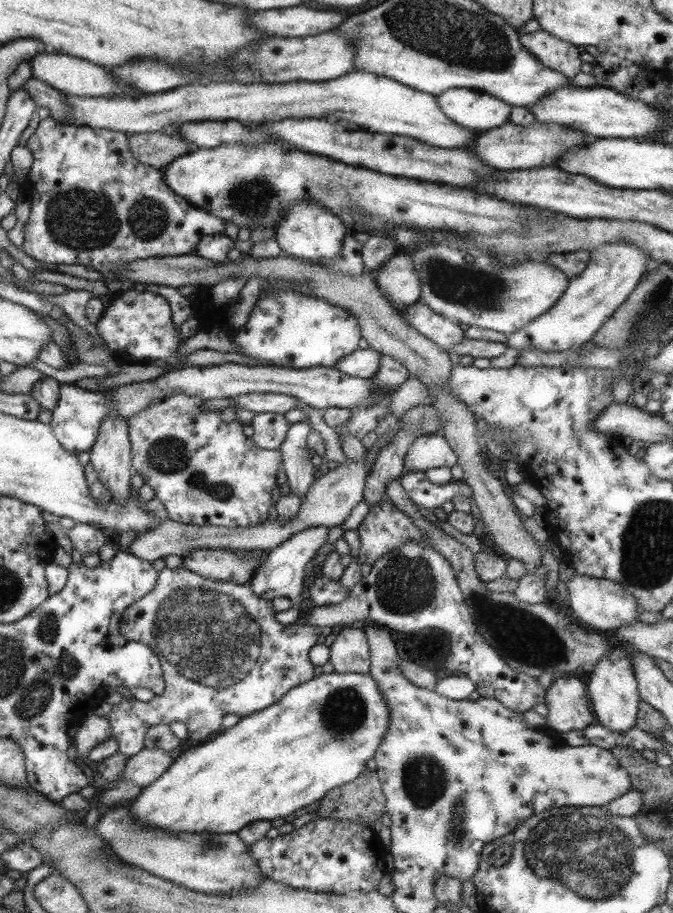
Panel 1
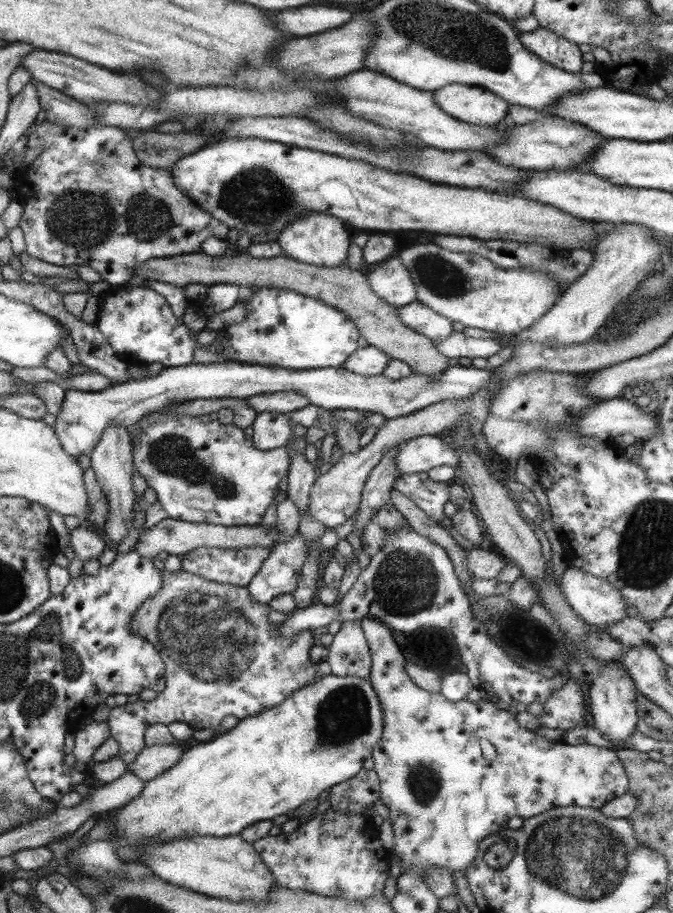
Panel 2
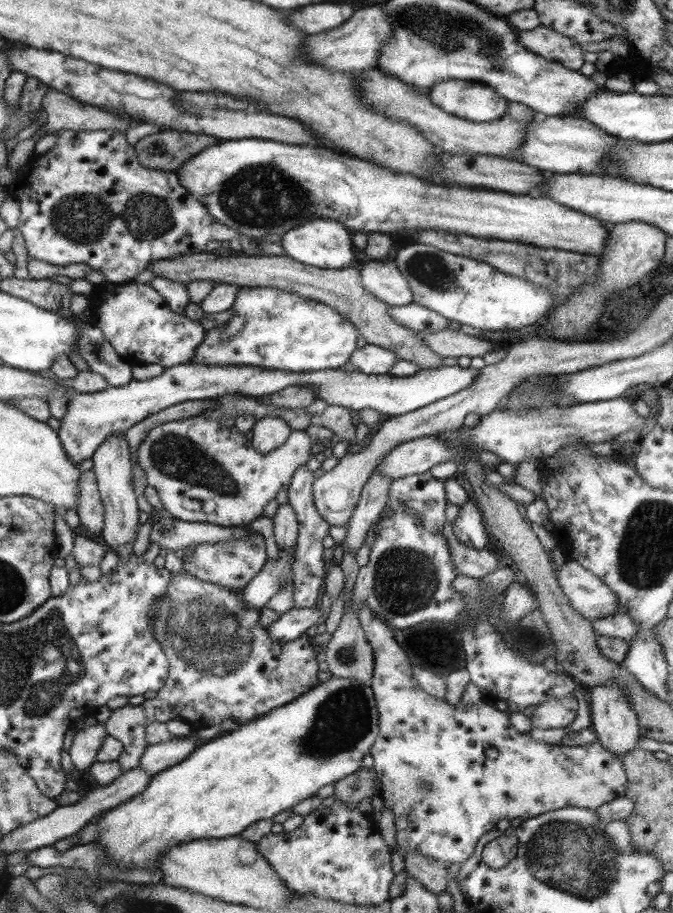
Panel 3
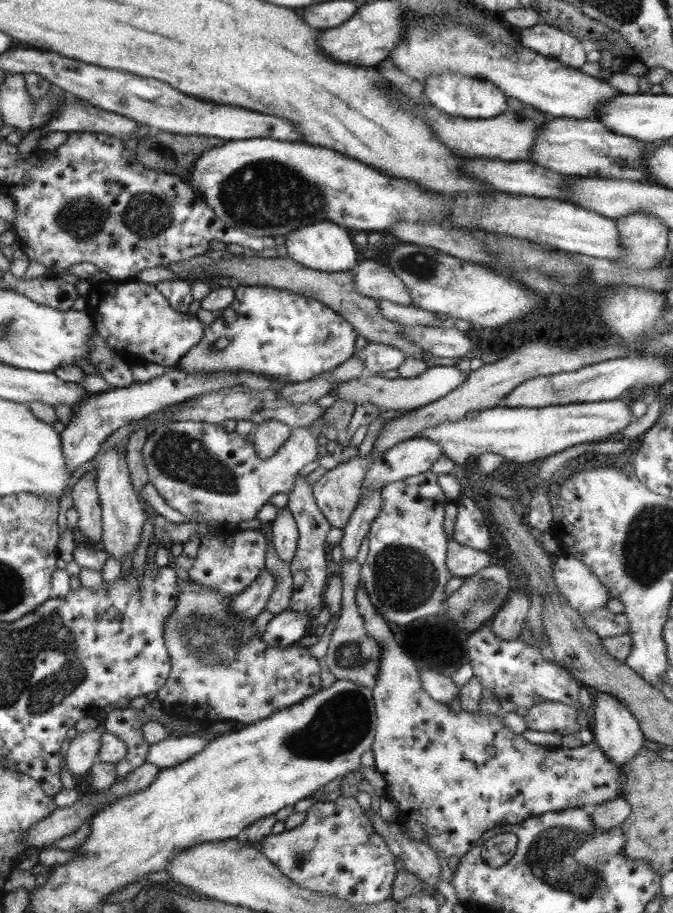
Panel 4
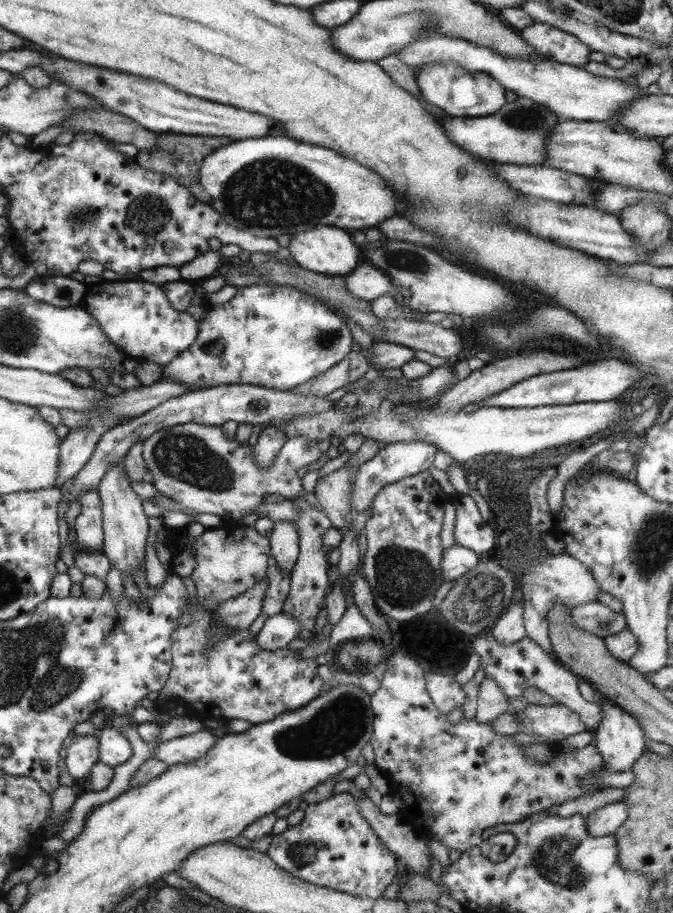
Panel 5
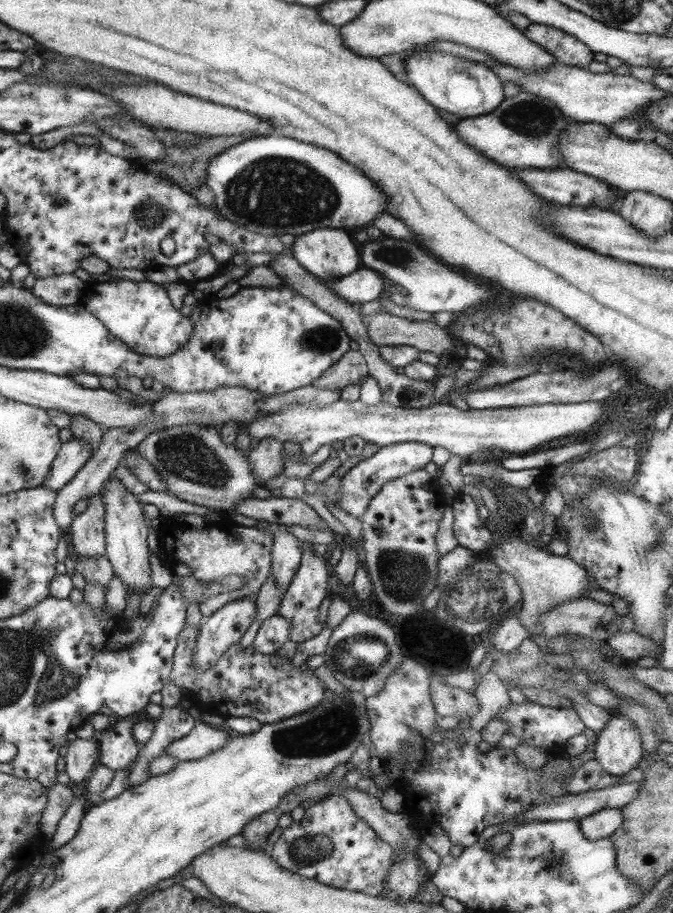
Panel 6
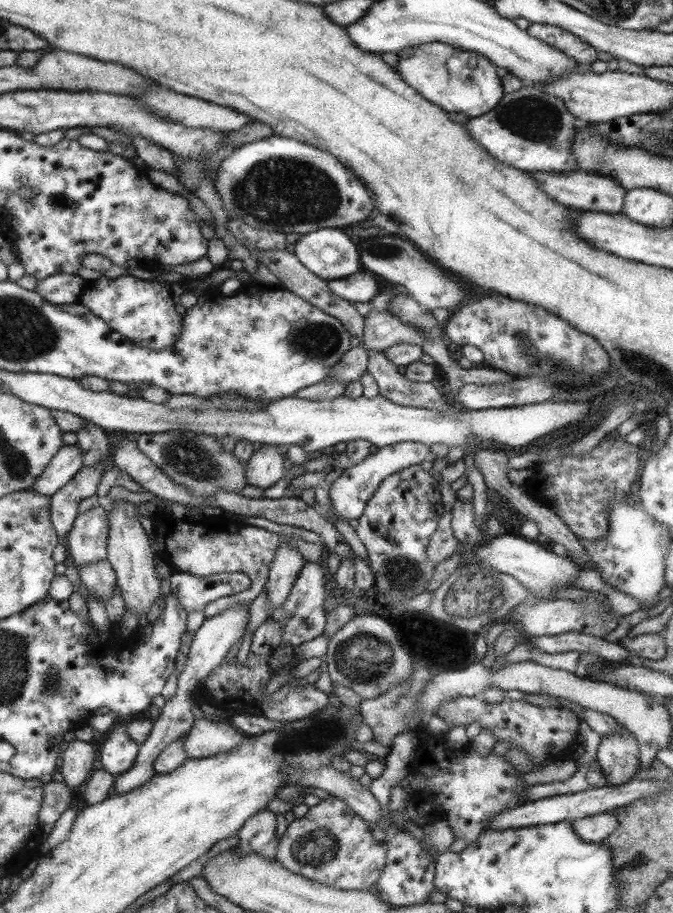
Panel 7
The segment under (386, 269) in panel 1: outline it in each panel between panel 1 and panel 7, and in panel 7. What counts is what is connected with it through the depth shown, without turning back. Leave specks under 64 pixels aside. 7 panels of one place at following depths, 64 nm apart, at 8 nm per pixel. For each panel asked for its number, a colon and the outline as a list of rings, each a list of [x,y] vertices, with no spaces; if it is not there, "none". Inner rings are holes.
2: [[[395,256],[381,264],[365,266],[363,268],[369,288],[387,304],[395,308],[403,308],[415,302],[415,286],[405,270],[403,262]]]
3: [[[363,260],[359,262],[359,278],[365,292],[377,296],[387,306],[407,306],[413,302],[411,288],[405,276],[395,268],[395,262],[381,264]]]
4: [[[367,254],[355,266],[355,288],[371,300],[389,300],[399,306],[411,306],[411,296],[405,284],[383,264],[377,264]]]
5: [[[361,262],[351,274],[345,276],[345,290],[351,296],[365,302],[381,298],[387,292],[395,294],[391,284],[391,278],[383,270],[371,266],[369,262]]]
6: [[[361,266],[357,272],[335,280],[329,288],[349,304],[363,304],[375,302],[375,298],[381,296],[381,292],[389,288],[389,284],[377,272]]]
7: [[[367,270],[343,280],[327,282],[327,288],[347,302],[371,302],[381,292],[381,280]]]

